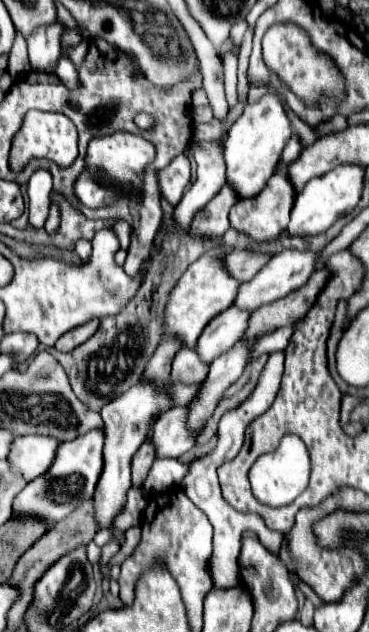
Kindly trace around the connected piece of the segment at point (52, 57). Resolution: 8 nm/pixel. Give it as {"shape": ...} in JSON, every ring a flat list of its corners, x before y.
{"shape":[[55,23,49,27,39,27,27,39,29,61,37,71,53,71,61,57,61,33,63,25]]}

